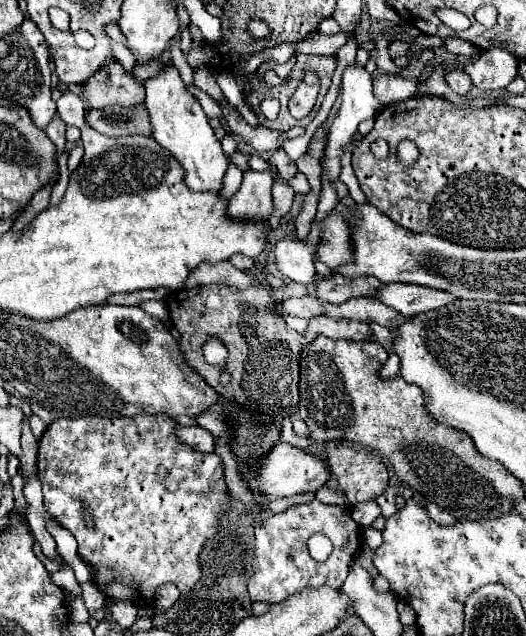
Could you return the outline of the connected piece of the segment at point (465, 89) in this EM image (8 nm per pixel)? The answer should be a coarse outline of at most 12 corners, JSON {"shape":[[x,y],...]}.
{"shape":[[458,68],[446,72],[446,82],[456,94],[472,90],[472,80]]}

